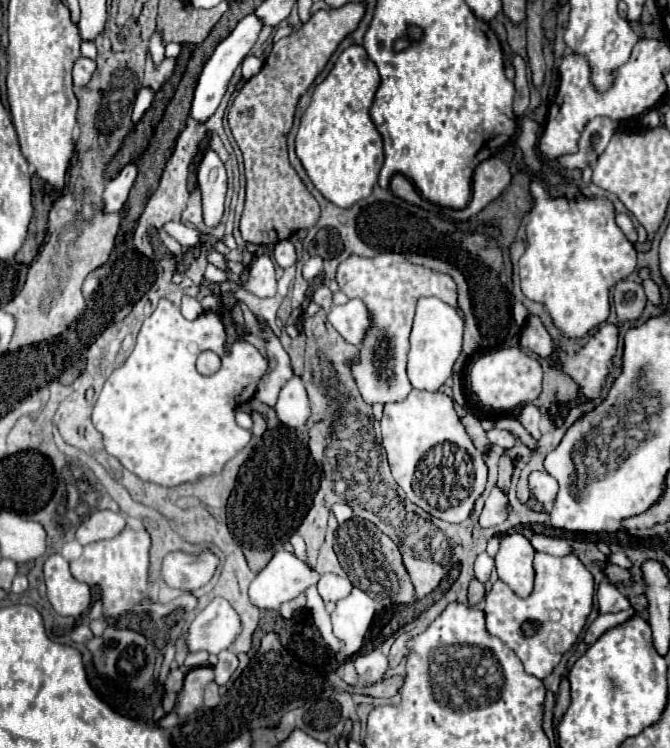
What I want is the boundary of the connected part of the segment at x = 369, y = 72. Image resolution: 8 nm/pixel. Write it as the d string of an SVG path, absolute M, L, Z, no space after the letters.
M350 45L340 53L328 77L316 85L312 103L300 119L296 155L316 189L338 207L350 207L368 197L384 163L382 137L368 113L378 85L378 69L368 59L364 47Z

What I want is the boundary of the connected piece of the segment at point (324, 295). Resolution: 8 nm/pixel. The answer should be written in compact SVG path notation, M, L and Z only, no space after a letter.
M320 285L320 287L316 287L316 289L314 289L312 301L314 301L316 305L320 305L320 307L328 313L328 311L330 311L330 307L332 307L332 291L330 291L328 287Z

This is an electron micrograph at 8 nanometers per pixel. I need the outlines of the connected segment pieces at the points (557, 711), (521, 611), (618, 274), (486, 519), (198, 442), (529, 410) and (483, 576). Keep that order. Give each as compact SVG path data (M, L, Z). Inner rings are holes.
M562 677L562 683L560 683L560 693L556 697L556 707L554 707L554 725L555 727L559 724L566 709L570 705L570 685L566 681L566 677Z
M535 553L533 566L534 595L518 599L502 581L496 581L486 595L484 613L488 633L504 641L520 657L528 675L544 679L552 673L562 655L576 643L584 629L586 617L592 611L594 579L576 555L554 557L548 553Z
M540 183L530 185L534 207L530 211L530 221L526 225L528 247L520 257L520 283L522 293L546 305L556 329L562 331L566 339L582 339L594 327L602 325L610 315L610 287L620 279L626 279L636 269L636 249L624 237L614 221L614 207L606 199L566 199L566 197L548 197Z
M496 485L486 503L484 503L484 509L482 509L482 515L480 515L480 525L482 527L494 527L494 525L500 525L508 519L512 507L510 507L510 501L508 501L508 495Z
M160 299L156 311L144 321L136 347L122 367L118 367L106 381L94 413L94 427L104 435L104 447L114 455L128 471L138 475L144 481L174 487L186 481L196 481L210 473L220 473L224 463L242 451L252 433L242 429L234 421L234 407L239 405L236 398L245 397L241 403L254 397L256 385L266 371L266 359L258 353L256 347L230 343L226 327L214 313L202 313L194 321L186 321L176 305L168 299ZM212 349L221 359L220 369L210 375L200 375L196 371L196 357Z
M524 405L522 411L520 411L520 415L518 415L516 419L524 425L524 429L534 438L541 437L540 411L538 411L538 407L534 407L534 405Z
M482 553L476 563L474 563L474 573L476 573L476 579L480 583L486 583L490 579L490 573L494 569L494 559L488 555L488 553Z

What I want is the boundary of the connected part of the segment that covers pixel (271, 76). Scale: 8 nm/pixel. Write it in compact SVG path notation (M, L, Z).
M348 3L340 9L316 11L300 29L274 43L262 71L248 79L234 99L228 121L244 155L246 167L246 205L240 219L240 233L246 243L274 245L292 237L298 229L310 229L316 225L320 207L290 165L286 137L292 129L300 95L308 91L318 73L326 67L338 43L356 29L362 15L362 3Z

